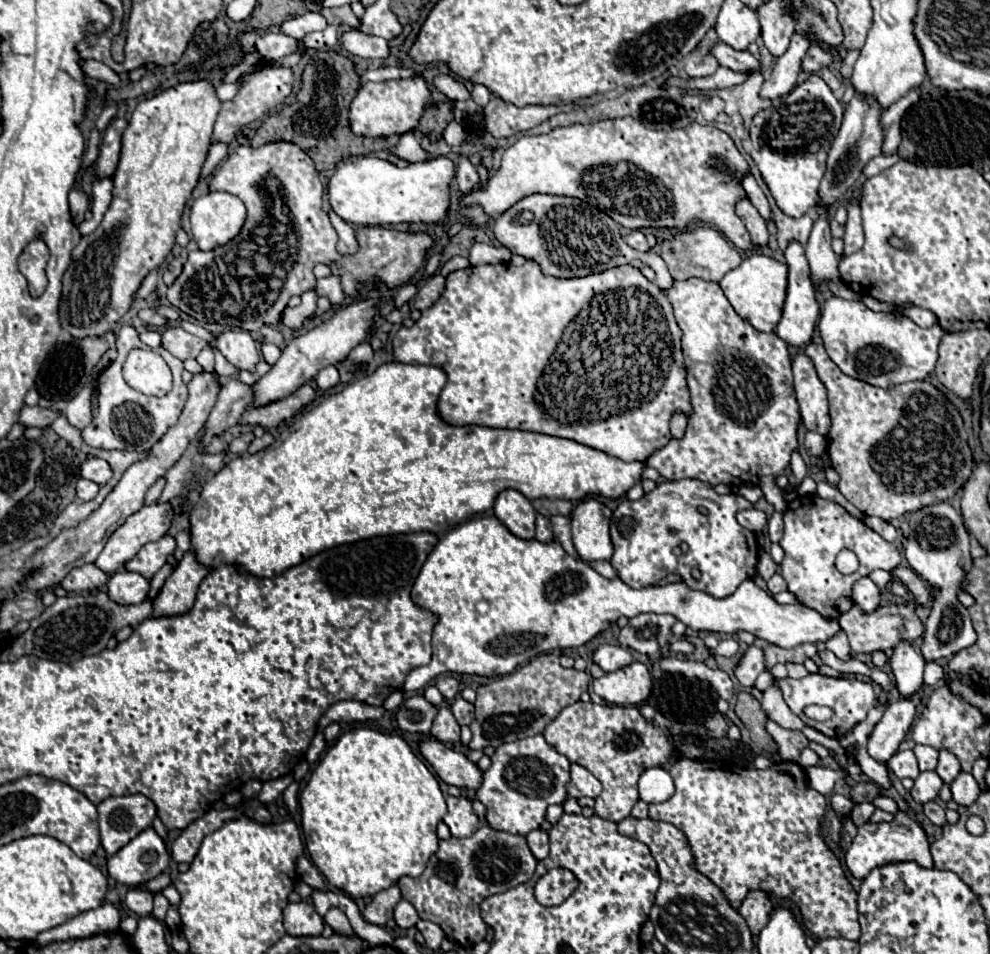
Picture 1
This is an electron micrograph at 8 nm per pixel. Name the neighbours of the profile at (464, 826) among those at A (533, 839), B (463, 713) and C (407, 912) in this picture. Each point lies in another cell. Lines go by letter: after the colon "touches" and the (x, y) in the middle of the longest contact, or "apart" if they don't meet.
A: apart
B: apart
C: apart

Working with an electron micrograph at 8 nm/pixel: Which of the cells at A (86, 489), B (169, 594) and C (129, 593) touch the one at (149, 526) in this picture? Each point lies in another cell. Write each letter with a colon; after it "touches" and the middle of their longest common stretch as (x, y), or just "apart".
A: apart
B: apart
C: touches (115, 571)

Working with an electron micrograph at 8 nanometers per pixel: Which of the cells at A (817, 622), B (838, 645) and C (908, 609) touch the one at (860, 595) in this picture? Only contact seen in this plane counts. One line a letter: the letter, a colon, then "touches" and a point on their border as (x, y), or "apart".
A: apart
B: apart
C: touches (866, 611)

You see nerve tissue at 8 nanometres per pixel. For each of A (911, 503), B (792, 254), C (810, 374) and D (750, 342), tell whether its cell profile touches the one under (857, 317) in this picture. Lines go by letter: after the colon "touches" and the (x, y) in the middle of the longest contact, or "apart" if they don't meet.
A: touches (862, 379)
B: touches (818, 315)
C: apart
D: apart

